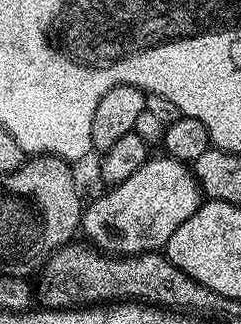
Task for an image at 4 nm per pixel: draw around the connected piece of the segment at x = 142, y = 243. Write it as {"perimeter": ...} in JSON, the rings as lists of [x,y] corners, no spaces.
{"perimeter":[[[152,157],[123,182],[116,182],[100,198],[86,203],[81,234],[95,250],[107,256],[134,256],[159,252],[169,236],[193,216],[201,201],[194,173],[175,158]]]}

